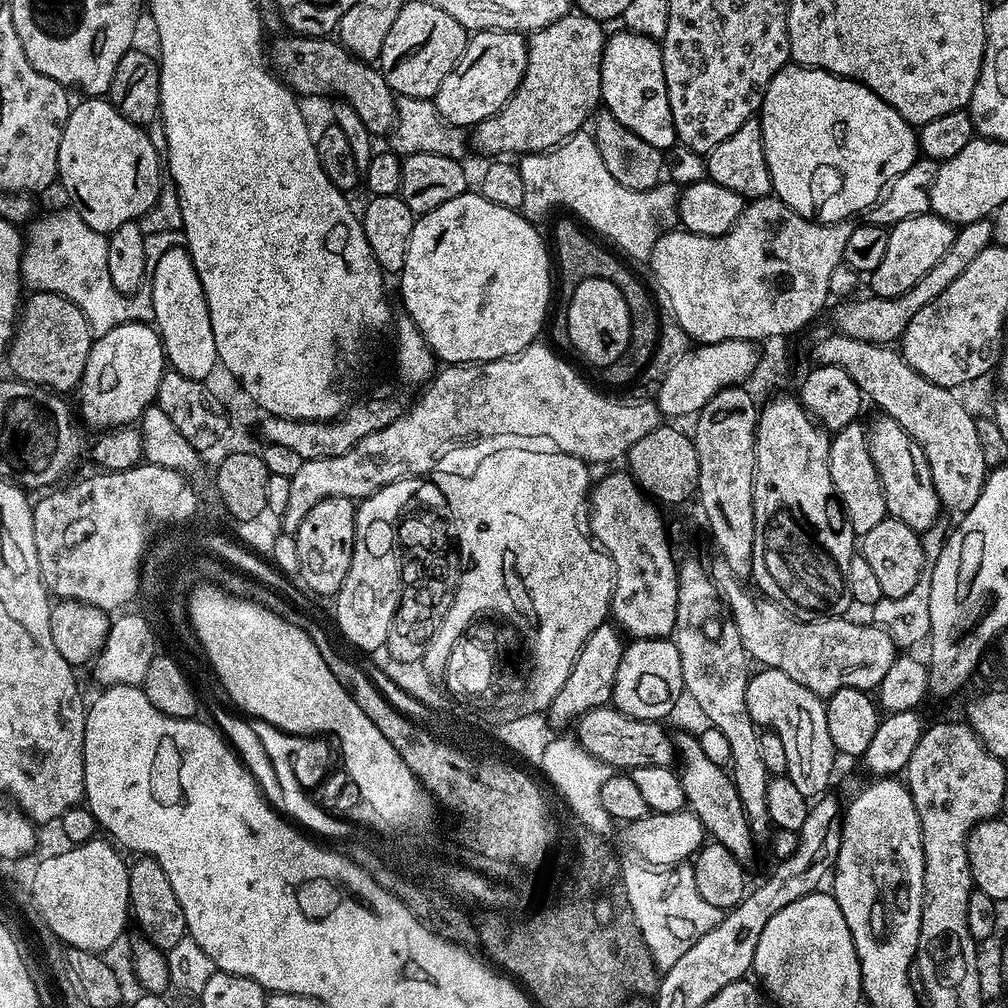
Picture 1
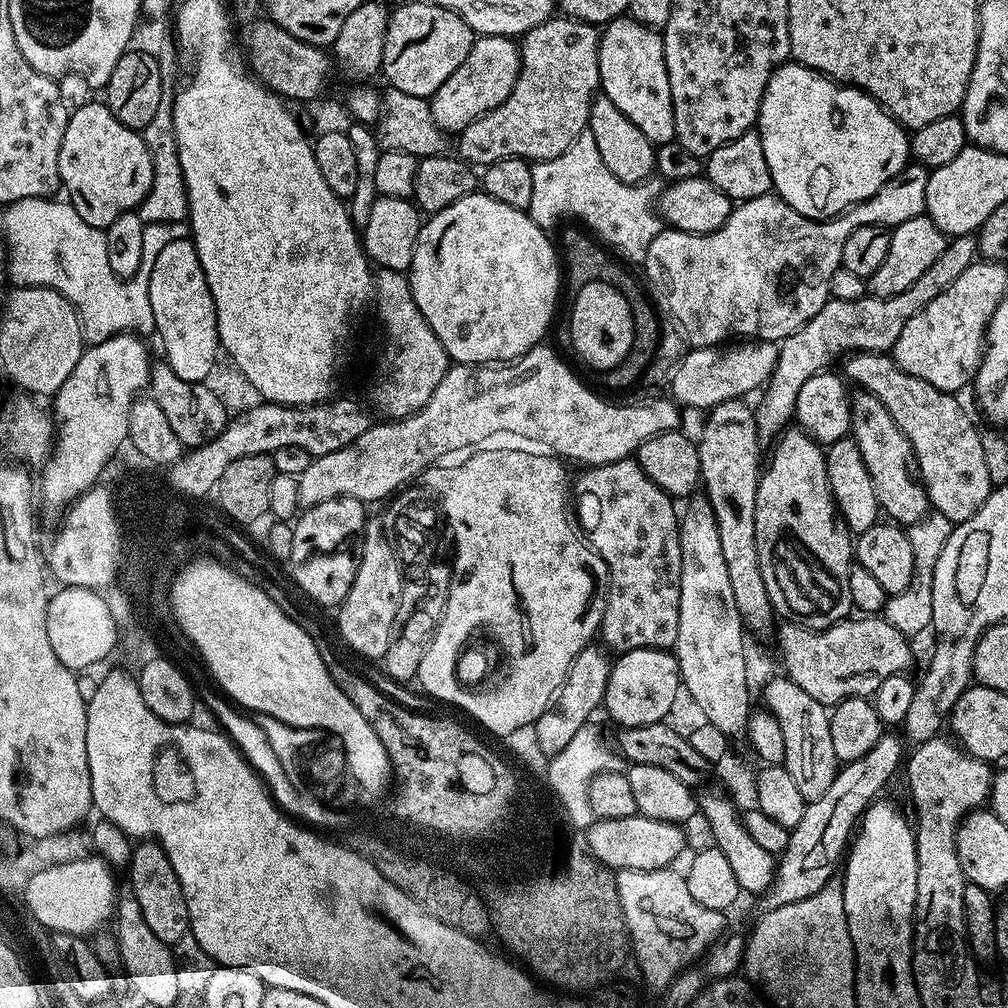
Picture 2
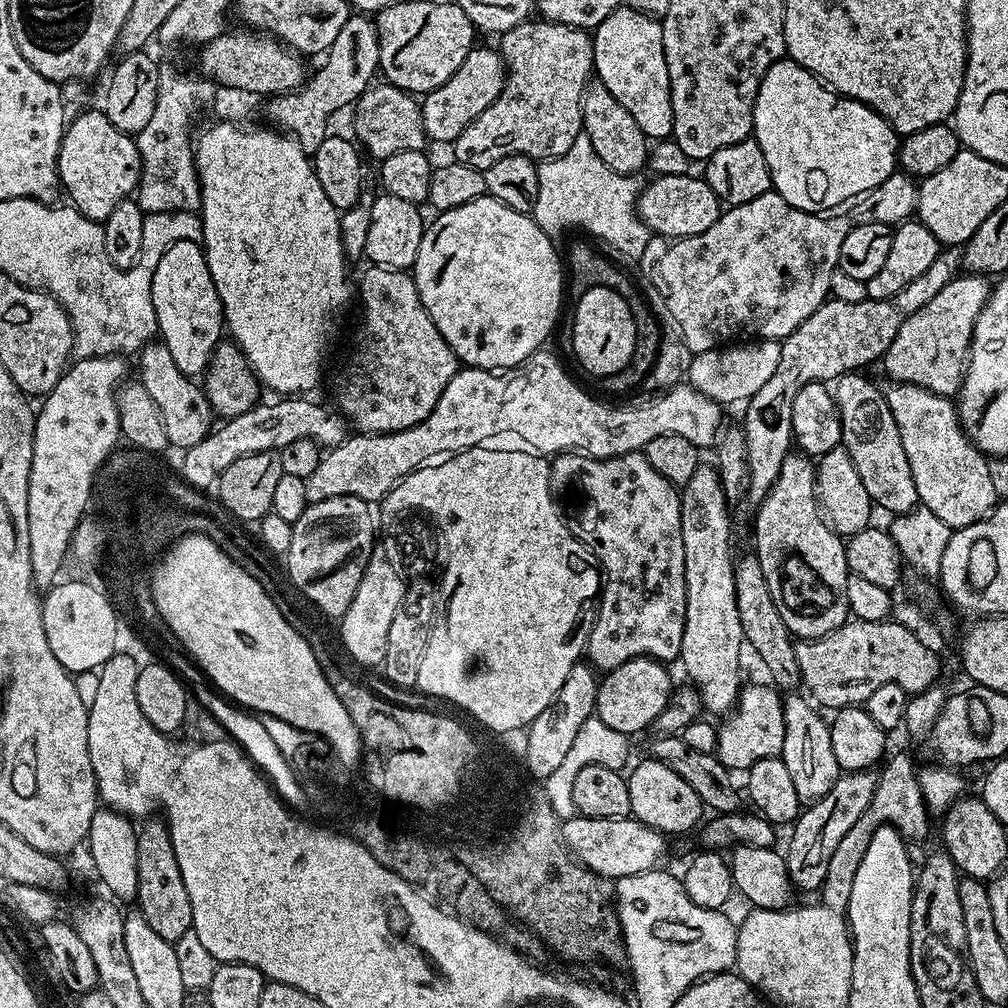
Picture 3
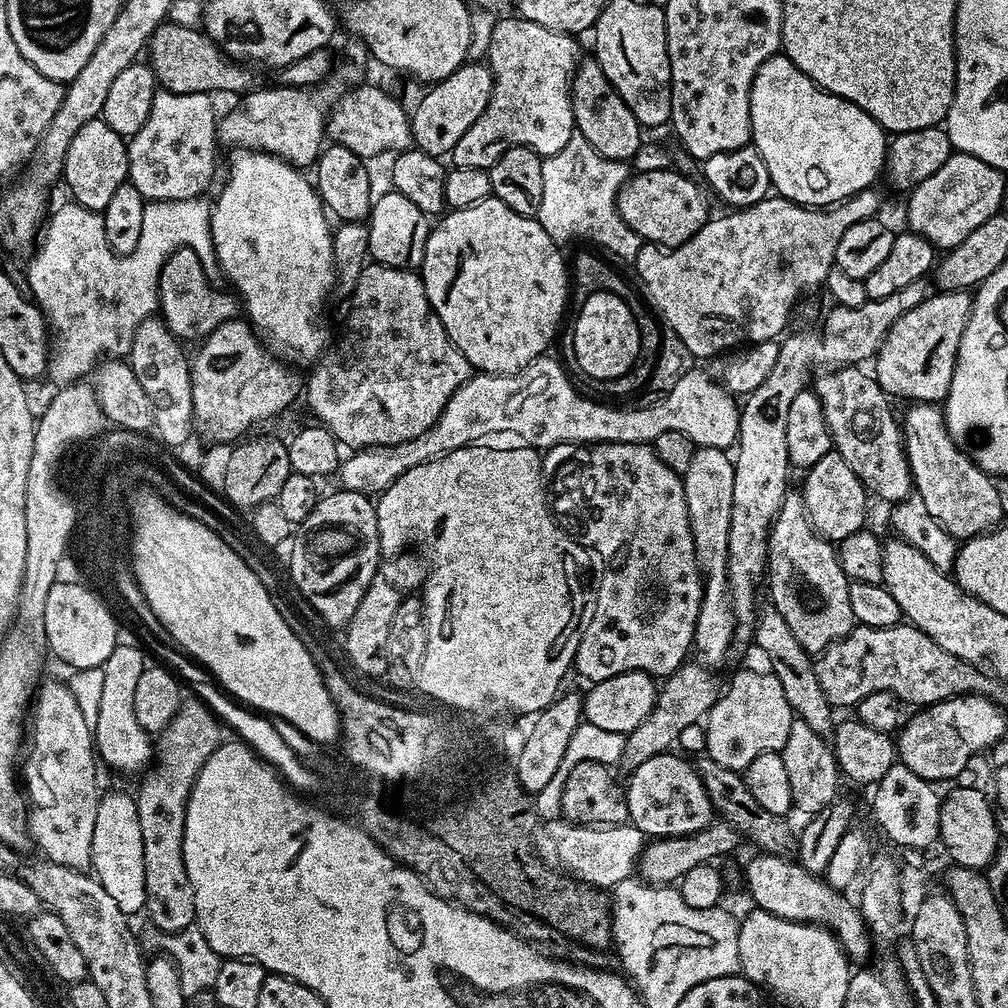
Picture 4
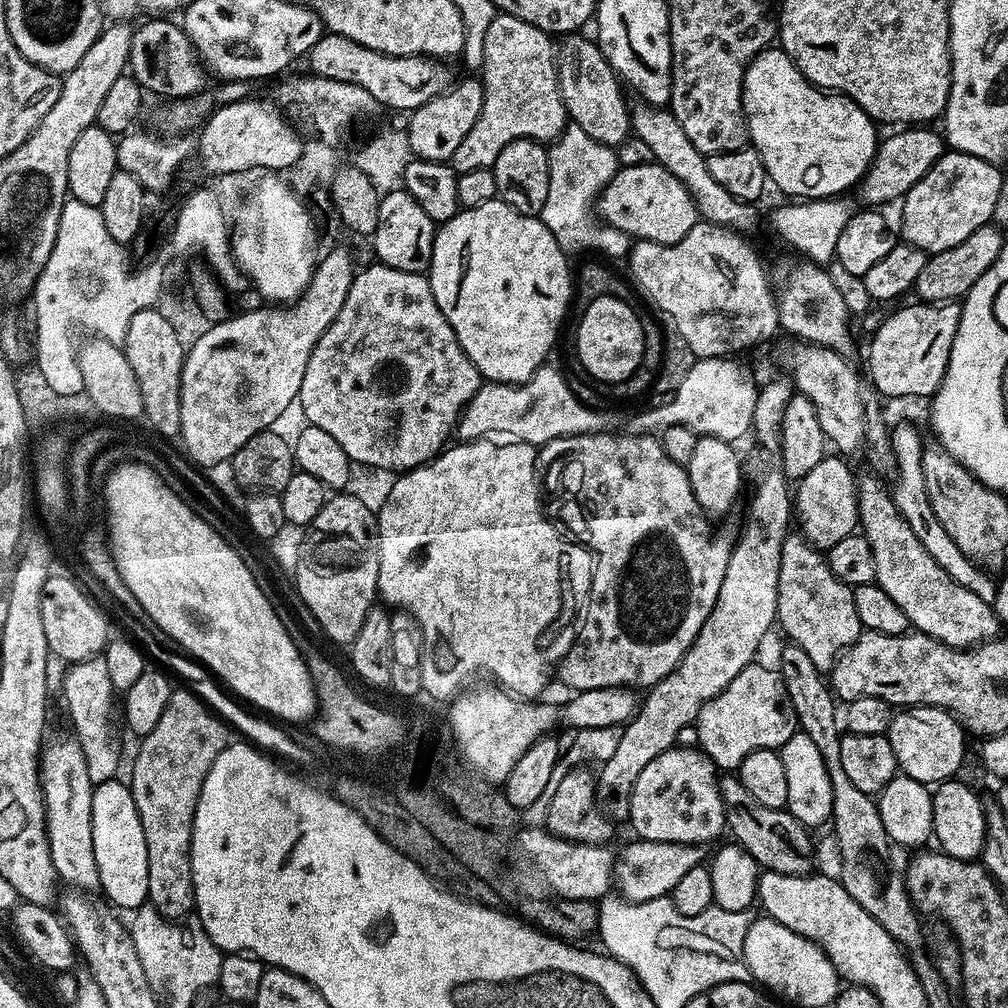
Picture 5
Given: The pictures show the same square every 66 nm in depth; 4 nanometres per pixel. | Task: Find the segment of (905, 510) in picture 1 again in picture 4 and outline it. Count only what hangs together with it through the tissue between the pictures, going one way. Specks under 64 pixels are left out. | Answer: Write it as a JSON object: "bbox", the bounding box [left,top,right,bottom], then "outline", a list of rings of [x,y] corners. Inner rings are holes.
{"bbox":[814,366,913,506],"outline":[[[853,366],[821,371],[815,377],[814,391],[822,402],[822,414],[826,414],[826,426],[828,433],[832,436],[832,446],[835,452],[846,461],[846,466],[850,466],[850,470],[854,470],[854,474],[858,474],[865,489],[875,499],[877,496],[878,499],[885,500],[885,505],[891,506],[913,495],[912,471],[904,453],[902,428],[898,423],[897,413],[895,416],[891,406],[888,405],[890,397],[888,393],[882,391],[875,375],[868,373],[867,376],[864,370],[863,367]]]}

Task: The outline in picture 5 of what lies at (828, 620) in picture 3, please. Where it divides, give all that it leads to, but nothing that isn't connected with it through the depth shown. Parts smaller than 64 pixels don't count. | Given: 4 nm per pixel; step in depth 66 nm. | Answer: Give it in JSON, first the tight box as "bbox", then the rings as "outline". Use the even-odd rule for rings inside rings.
{"bbox":[776,534,862,670],"outline":[[[789,534],[782,546],[776,619],[783,635],[804,650],[820,670],[831,669],[841,652],[849,648],[862,631],[858,610],[854,610],[852,589],[830,570],[825,553],[812,547],[799,534]]]}

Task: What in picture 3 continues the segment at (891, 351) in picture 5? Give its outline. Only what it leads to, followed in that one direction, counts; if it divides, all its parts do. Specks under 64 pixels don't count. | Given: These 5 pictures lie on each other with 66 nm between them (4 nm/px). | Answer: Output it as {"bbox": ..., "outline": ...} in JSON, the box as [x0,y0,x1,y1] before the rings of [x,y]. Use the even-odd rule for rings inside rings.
{"bbox":[882,274,989,397],"outline":[[[957,274],[922,310],[914,310],[902,322],[884,355],[882,367],[892,375],[891,379],[897,384],[922,386],[939,396],[955,397],[964,382],[964,369],[972,350],[972,331],[978,314],[986,306],[989,291],[989,277]]]}

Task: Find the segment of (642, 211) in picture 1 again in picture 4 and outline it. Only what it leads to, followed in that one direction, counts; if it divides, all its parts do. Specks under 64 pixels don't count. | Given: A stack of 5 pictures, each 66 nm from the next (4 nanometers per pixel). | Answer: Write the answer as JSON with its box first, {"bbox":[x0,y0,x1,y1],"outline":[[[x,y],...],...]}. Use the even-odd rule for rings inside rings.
{"bbox":[536,132,644,266],"outline":[[[572,132],[569,142],[558,154],[543,159],[542,200],[539,203],[536,219],[546,230],[546,234],[549,234],[551,240],[561,248],[570,242],[586,238],[604,248],[605,250],[602,250],[605,253],[610,252],[628,266],[633,265],[644,241],[636,231],[626,226],[626,222],[617,214],[616,206],[620,188],[631,174],[631,167],[627,161],[612,160],[598,154],[581,132]]]}

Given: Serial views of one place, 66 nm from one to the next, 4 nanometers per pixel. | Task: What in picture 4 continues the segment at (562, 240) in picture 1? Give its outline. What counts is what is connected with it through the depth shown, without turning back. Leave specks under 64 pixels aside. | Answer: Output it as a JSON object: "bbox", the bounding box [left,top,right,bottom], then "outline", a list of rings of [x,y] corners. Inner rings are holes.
{"bbox":[570,252,662,396],"outline":[[[580,252],[576,257],[571,257],[570,260],[570,280],[573,285],[576,284],[580,288],[584,288],[585,293],[589,292],[609,292],[618,298],[622,298],[626,303],[634,309],[636,313],[636,321],[638,322],[638,334],[640,335],[640,353],[634,362],[632,369],[625,375],[614,378],[613,380],[603,381],[602,388],[605,388],[612,396],[628,396],[631,392],[636,392],[645,387],[650,378],[650,374],[656,365],[658,358],[658,350],[660,349],[660,334],[662,331],[662,324],[654,315],[647,303],[642,302],[642,296],[635,287],[631,288],[606,261],[603,260],[603,255],[595,256],[592,252]]]}

